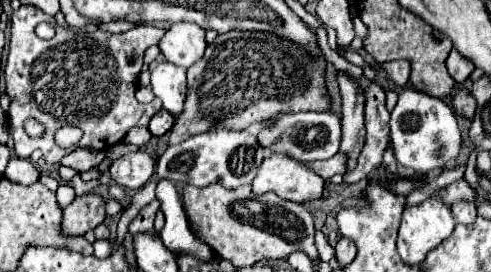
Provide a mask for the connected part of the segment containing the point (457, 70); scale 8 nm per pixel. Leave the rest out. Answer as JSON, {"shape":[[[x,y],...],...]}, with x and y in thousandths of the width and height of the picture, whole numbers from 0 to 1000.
{"shape":[[[923,180],[919,202],[910,210],[910,254],[914,254],[914,276],[927,290],[927,305],[939,313],[963,268],[967,246],[951,210],[943,210],[939,195],[931,195],[931,180]]]}

